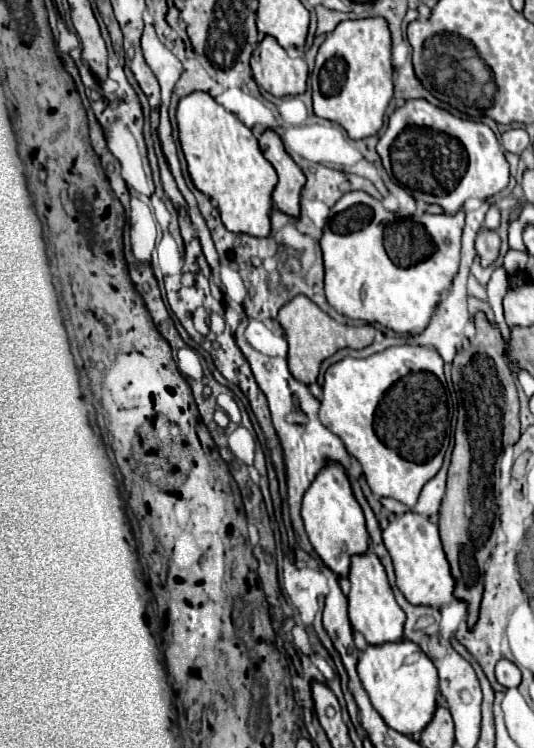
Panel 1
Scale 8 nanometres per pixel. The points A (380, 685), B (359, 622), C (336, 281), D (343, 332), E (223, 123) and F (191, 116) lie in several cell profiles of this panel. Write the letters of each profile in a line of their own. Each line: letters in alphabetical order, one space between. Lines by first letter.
A
B
C
D
E F

